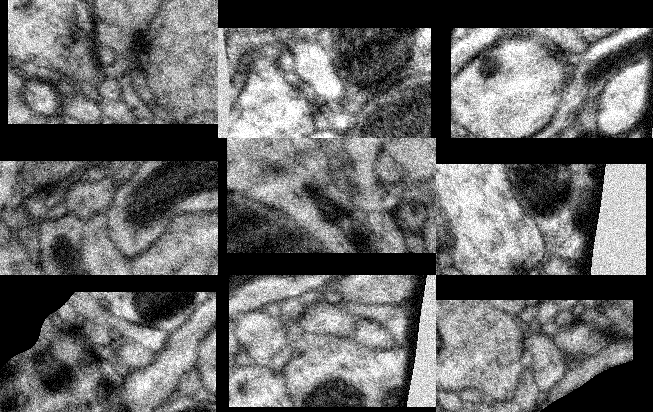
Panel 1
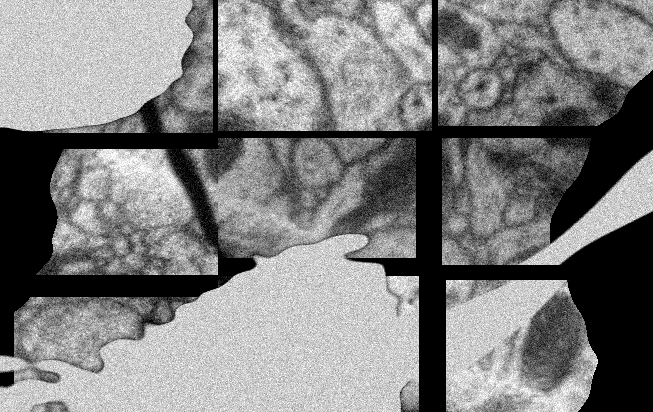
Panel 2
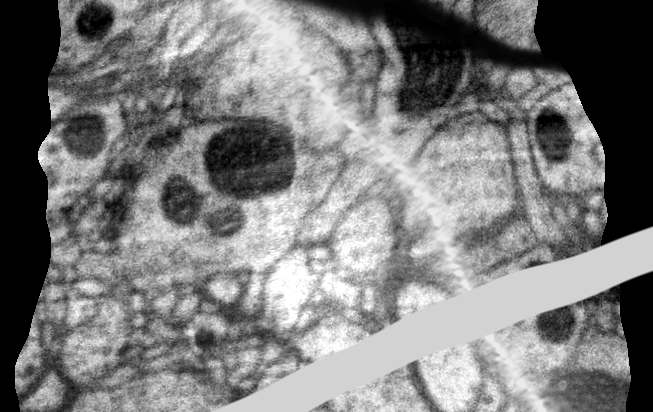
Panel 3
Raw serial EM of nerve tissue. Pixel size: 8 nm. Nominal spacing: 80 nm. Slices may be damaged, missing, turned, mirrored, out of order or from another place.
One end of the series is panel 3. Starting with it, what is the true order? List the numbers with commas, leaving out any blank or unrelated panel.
3, 1, 2

